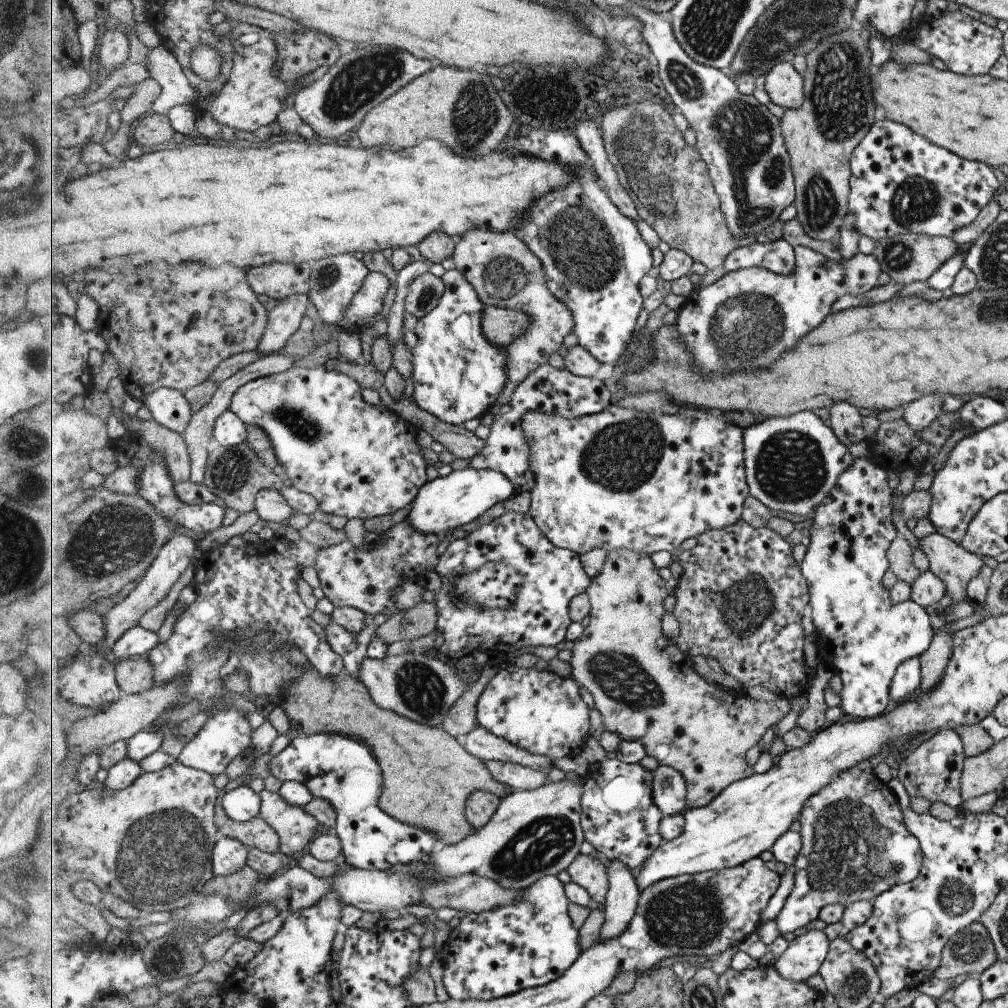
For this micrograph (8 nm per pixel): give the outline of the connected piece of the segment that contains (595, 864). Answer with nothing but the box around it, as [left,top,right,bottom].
[566,854,609,905]

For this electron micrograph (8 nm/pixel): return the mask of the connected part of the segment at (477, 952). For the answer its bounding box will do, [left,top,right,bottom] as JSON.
[440,875,581,1001]

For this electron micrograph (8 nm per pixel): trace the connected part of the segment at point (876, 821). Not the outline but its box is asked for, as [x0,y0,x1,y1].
[776,760,922,936]

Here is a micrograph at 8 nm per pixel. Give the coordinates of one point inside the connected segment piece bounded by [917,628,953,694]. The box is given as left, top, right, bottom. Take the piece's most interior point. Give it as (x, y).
(932, 661)

